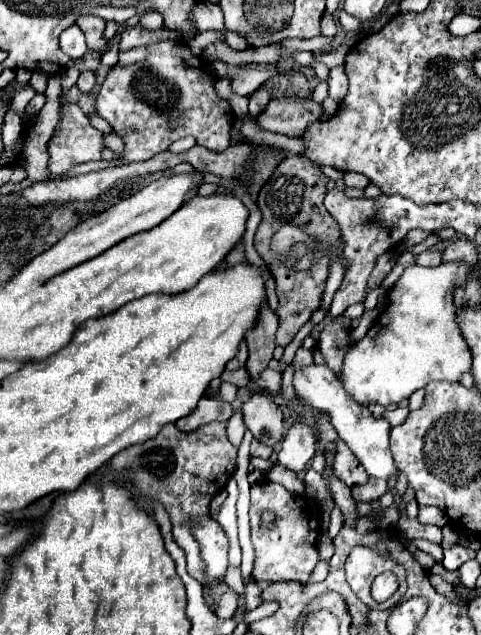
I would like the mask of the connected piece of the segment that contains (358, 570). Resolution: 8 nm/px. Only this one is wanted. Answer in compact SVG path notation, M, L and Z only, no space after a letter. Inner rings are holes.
M354 546L354 550L350 552L350 556L345 562L345 573L346 580L350 584L350 588L354 588L356 596L374 610L388 610L392 606L396 606L408 590L404 566L398 564L396 560L392 560L388 554L380 554L368 546ZM386 570L390 570L398 576L400 586L392 598L388 598L384 604L380 604L372 598L370 586L372 586L372 580L380 572L386 572Z

